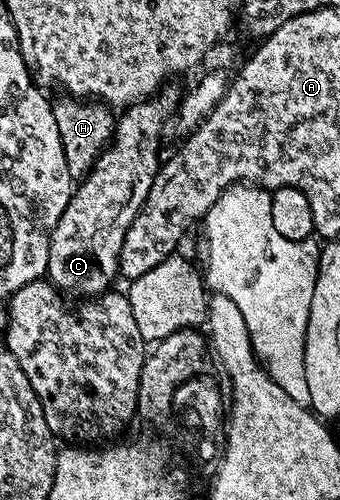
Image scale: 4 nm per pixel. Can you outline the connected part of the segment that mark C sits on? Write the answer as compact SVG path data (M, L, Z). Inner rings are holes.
M167 86L150 100L132 104L126 109L116 119L115 137L72 191L71 200L61 218L57 218L57 226L51 235L45 273L51 285L68 297L102 296L117 280L121 242L125 242L125 234L133 218L137 218L143 209L155 175L159 172L159 147L163 144L163 132L165 136L180 99L180 93Z

